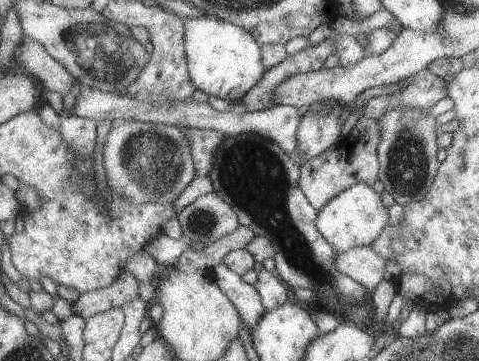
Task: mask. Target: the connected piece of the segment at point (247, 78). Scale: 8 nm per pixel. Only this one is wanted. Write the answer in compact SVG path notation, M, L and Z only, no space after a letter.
M210 16L185 17L185 43L191 80L207 95L241 102L266 75L263 46L247 29L233 23Z

